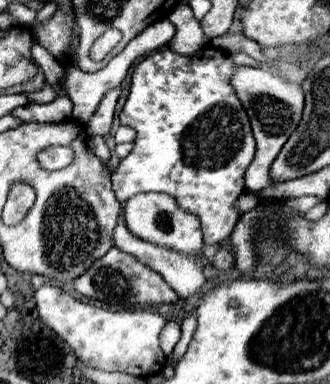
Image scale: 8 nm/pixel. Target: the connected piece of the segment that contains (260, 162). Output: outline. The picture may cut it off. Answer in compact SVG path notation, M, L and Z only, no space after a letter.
M237 66L233 76L231 76L231 86L237 92L237 98L241 100L243 108L247 110L247 116L251 120L253 136L257 140L257 154L251 166L247 168L245 174L245 186L249 192L259 194L267 186L273 184L271 178L271 164L281 152L283 144L291 136L291 132L297 128L301 122L301 112L303 112L303 90L299 84L291 84L279 76L273 76L269 70L261 68L249 68L249 66Z

